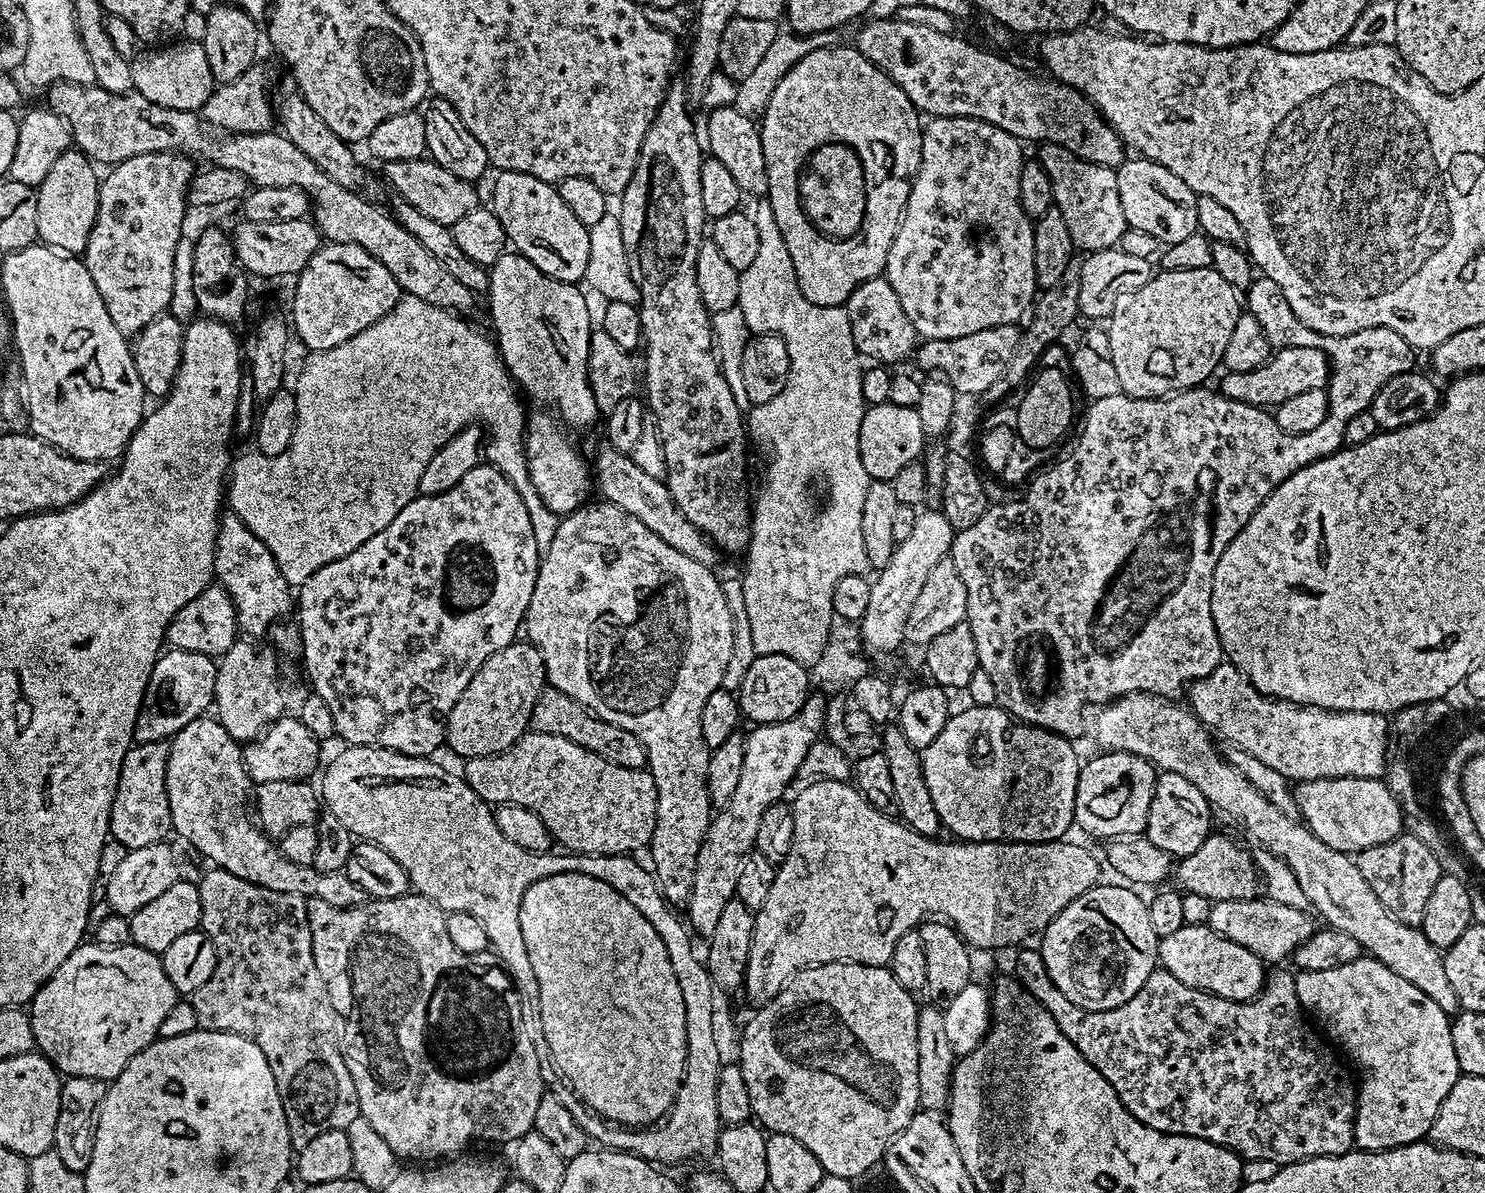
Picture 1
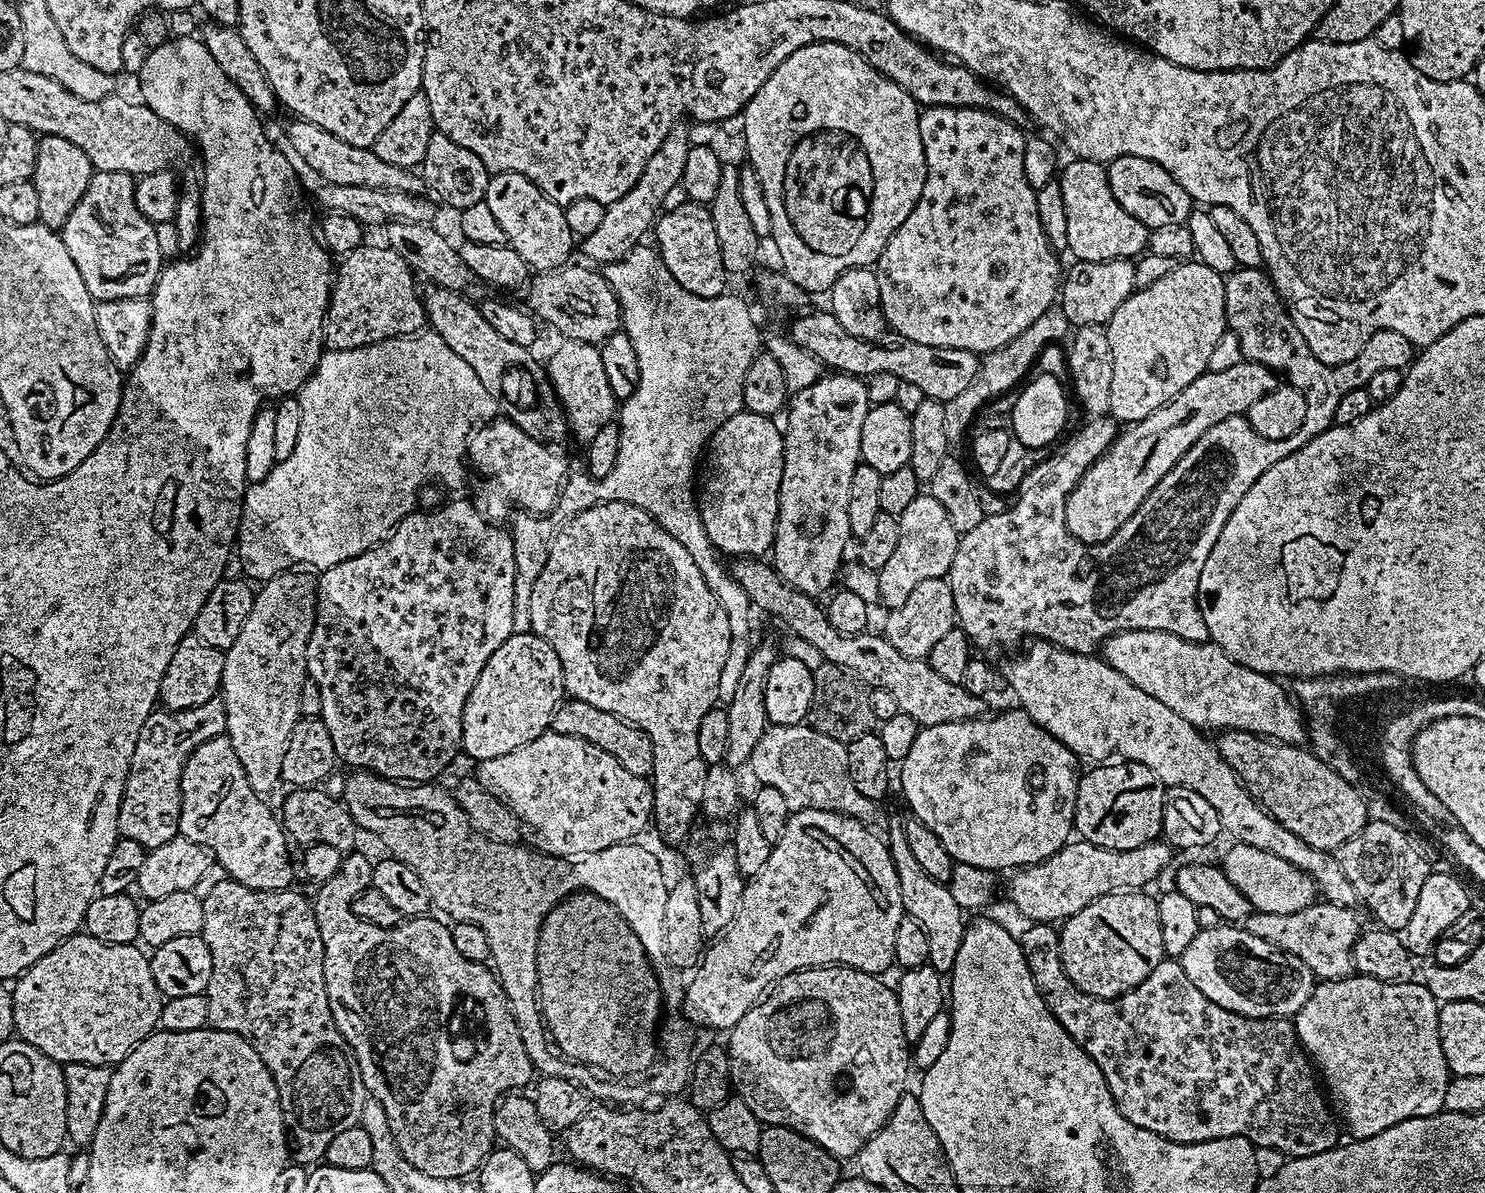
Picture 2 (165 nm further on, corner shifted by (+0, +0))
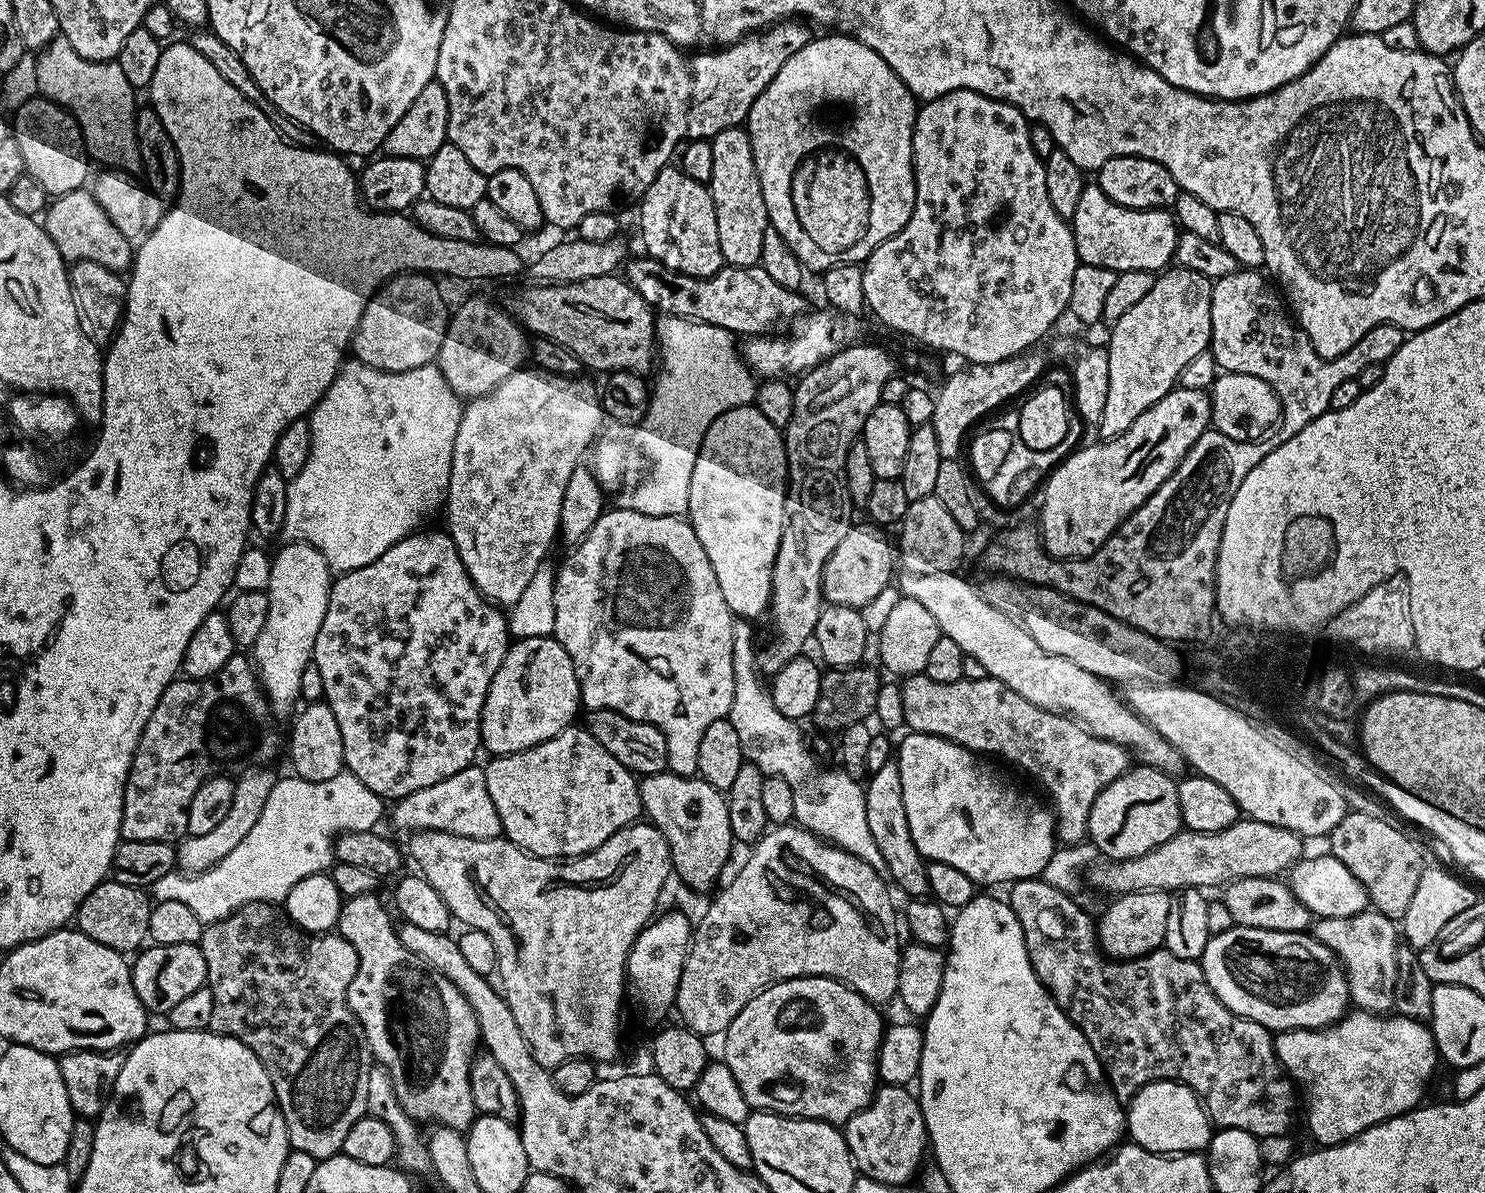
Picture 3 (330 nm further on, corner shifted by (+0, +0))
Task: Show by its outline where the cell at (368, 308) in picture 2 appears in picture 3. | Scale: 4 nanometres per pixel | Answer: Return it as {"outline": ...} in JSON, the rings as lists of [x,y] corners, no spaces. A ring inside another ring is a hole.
{"outline":[[[401,274],[393,276],[387,284],[375,292],[368,305],[360,310],[360,321],[352,332],[350,352],[355,359],[366,366],[383,372],[405,372],[418,366],[433,363],[439,357],[442,338],[446,338],[446,330],[450,319],[450,307],[444,301],[440,288],[428,274]]]}

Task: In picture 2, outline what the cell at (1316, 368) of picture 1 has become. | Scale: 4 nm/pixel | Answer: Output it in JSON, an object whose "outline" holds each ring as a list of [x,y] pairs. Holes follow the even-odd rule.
{"outline":[[[1242,358],[1238,366],[1230,366],[1227,370],[1214,370],[1213,372],[1203,372],[1182,394],[1174,394],[1166,406],[1154,410],[1154,414],[1146,414],[1146,418],[1127,425],[1123,429],[1124,433],[1116,441],[1109,443],[1105,447],[1104,453],[1096,459],[1091,466],[1082,474],[1078,486],[1068,495],[1066,500],[1066,530],[1074,538],[1078,538],[1084,544],[1101,544],[1114,535],[1121,526],[1127,522],[1142,506],[1146,494],[1166,478],[1166,474],[1206,434],[1212,426],[1217,426],[1220,422],[1225,422],[1226,418],[1244,416],[1265,394],[1270,394],[1278,386],[1278,373],[1273,368],[1267,368],[1259,359],[1248,360]]]}

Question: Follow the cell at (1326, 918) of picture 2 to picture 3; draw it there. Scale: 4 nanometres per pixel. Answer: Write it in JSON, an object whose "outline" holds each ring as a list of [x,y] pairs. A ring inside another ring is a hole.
{"outline":[[[1365,910],[1350,918],[1319,917],[1310,929],[1311,935],[1338,957],[1348,976],[1348,995],[1361,1012],[1388,1014],[1396,999],[1396,950],[1398,947],[1397,921],[1386,914]]]}

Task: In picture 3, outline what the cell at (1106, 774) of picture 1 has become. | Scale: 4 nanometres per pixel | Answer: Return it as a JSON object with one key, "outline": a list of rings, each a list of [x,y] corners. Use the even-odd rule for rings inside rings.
{"outline":[[[1129,767],[1094,802],[1088,819],[1087,839],[1109,861],[1129,860],[1170,842],[1182,830],[1177,781],[1157,768]]]}

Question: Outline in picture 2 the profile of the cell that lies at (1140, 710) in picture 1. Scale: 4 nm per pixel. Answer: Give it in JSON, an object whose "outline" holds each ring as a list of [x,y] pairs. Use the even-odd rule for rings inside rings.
{"outline":[[[1037,639],[1012,665],[1008,668],[1008,684],[1016,695],[1015,703],[1023,708],[1025,714],[1042,730],[1046,730],[1058,742],[1062,742],[1081,761],[1092,760],[1093,765],[1099,766],[1105,762],[1127,762],[1141,764],[1146,770],[1153,772],[1160,779],[1161,784],[1168,788],[1185,788],[1194,790],[1194,794],[1202,794],[1210,806],[1214,806],[1218,814],[1218,822],[1225,833],[1233,837],[1235,843],[1246,846],[1258,846],[1258,850],[1270,850],[1277,858],[1283,858],[1298,866],[1309,878],[1316,883],[1317,893],[1327,903],[1337,904],[1343,908],[1357,903],[1356,892],[1350,886],[1346,874],[1342,874],[1342,866],[1338,866],[1335,855],[1331,851],[1310,846],[1310,842],[1302,842],[1298,834],[1290,834],[1286,826],[1269,816],[1254,797],[1244,788],[1244,784],[1230,770],[1230,766],[1216,749],[1215,743],[1207,740],[1201,729],[1195,728],[1186,718],[1181,718],[1170,710],[1163,702],[1158,702],[1151,694],[1138,690],[1130,678],[1122,678],[1118,670],[1114,670],[1099,655],[1086,652],[1071,652],[1050,644],[1047,640]]]}

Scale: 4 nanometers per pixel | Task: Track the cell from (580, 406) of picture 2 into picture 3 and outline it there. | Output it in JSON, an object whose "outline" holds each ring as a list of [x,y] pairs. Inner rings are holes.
{"outline":[[[525,366],[494,390],[463,405],[458,434],[454,434],[446,493],[446,531],[458,550],[458,558],[462,558],[462,566],[466,566],[466,574],[490,604],[510,606],[518,602],[530,578],[538,574],[538,566],[549,559],[552,543],[557,543],[562,497],[570,474],[581,467],[580,459],[585,459],[600,427],[606,424],[601,393],[584,379],[583,375],[559,376]]]}

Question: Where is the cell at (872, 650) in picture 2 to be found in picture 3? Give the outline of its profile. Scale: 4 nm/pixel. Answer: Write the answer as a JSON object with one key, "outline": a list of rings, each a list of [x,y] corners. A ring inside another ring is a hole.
{"outline":[[[917,674],[907,677],[902,687],[904,722],[911,731],[949,740],[977,754],[993,752],[1033,776],[1048,791],[1047,799],[1056,817],[1056,834],[1061,845],[1078,844],[1087,837],[1094,802],[1110,782],[1130,767],[1127,748],[1098,738],[1071,716],[1042,710],[1042,706],[1026,702],[1022,694],[1014,694],[1001,680],[963,679],[947,684]]]}

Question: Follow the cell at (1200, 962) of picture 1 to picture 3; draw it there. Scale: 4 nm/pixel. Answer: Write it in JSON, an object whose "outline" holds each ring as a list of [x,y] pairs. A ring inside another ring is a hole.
{"outline":[[[1233,926],[1224,933],[1209,935],[1199,964],[1210,990],[1234,1014],[1250,1018],[1276,1032],[1292,1028],[1327,1028],[1335,1024],[1350,1008],[1348,976],[1344,965],[1331,950],[1308,932],[1279,932],[1261,928]]]}

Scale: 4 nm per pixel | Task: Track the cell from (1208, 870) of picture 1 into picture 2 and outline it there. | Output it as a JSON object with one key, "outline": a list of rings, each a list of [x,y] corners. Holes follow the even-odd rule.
{"outline":[[[1233,843],[1232,849],[1224,856],[1222,867],[1226,878],[1246,894],[1253,909],[1266,914],[1298,914],[1298,910],[1306,910],[1306,906],[1317,903],[1316,883],[1298,866],[1285,862],[1270,854],[1270,850],[1258,850],[1258,846],[1246,846]]]}

